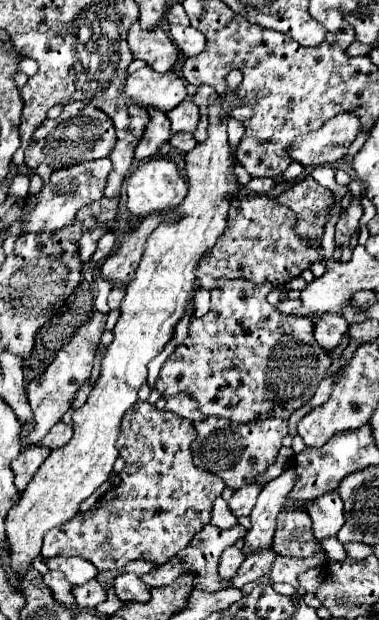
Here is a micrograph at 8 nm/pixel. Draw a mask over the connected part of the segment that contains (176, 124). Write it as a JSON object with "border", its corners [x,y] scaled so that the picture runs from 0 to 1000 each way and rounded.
{"border":[[[491,160],[464,176],[443,179],[443,192],[454,215],[507,215],[522,202],[522,173],[507,160]]]}

